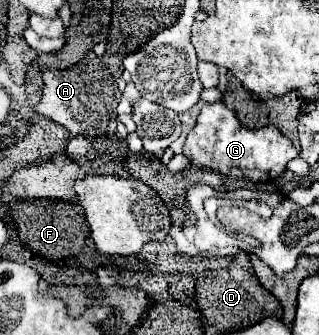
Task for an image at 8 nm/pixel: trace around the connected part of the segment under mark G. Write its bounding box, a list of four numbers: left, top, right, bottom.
[183,103,301,181]

